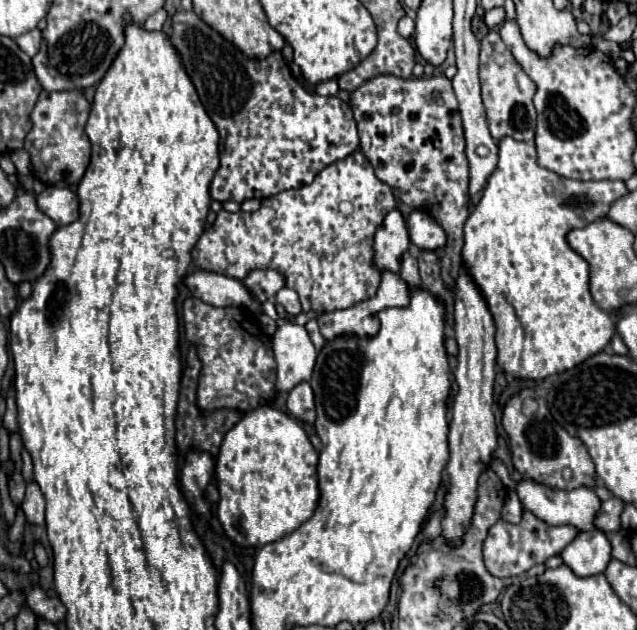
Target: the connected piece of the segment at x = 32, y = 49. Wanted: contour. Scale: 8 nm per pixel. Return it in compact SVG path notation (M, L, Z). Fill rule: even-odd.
M35 28L35 30L19 36L19 38L17 38L17 44L19 44L19 48L21 48L25 54L35 56L37 50L39 50L39 44L41 44L41 32Z

